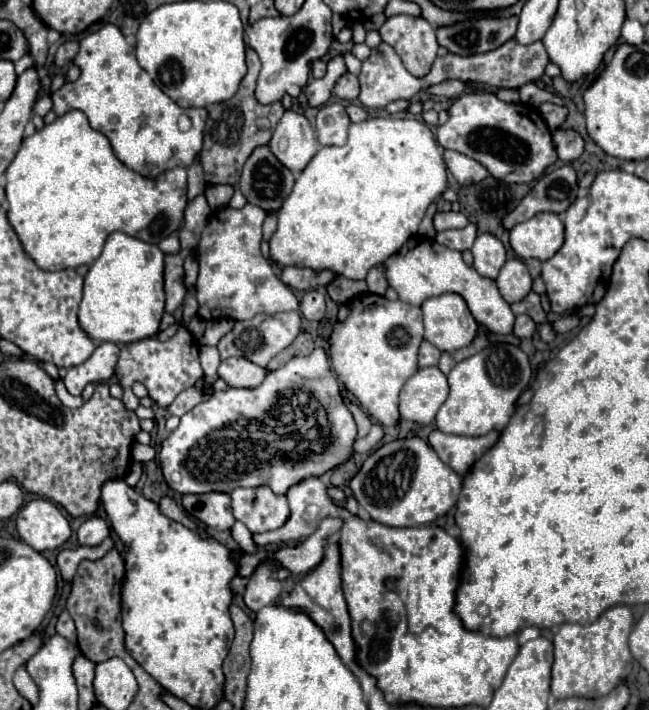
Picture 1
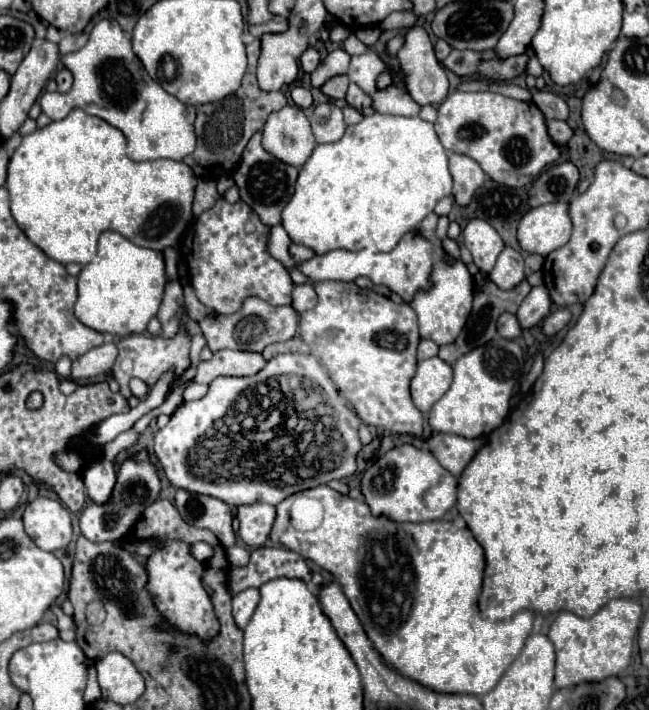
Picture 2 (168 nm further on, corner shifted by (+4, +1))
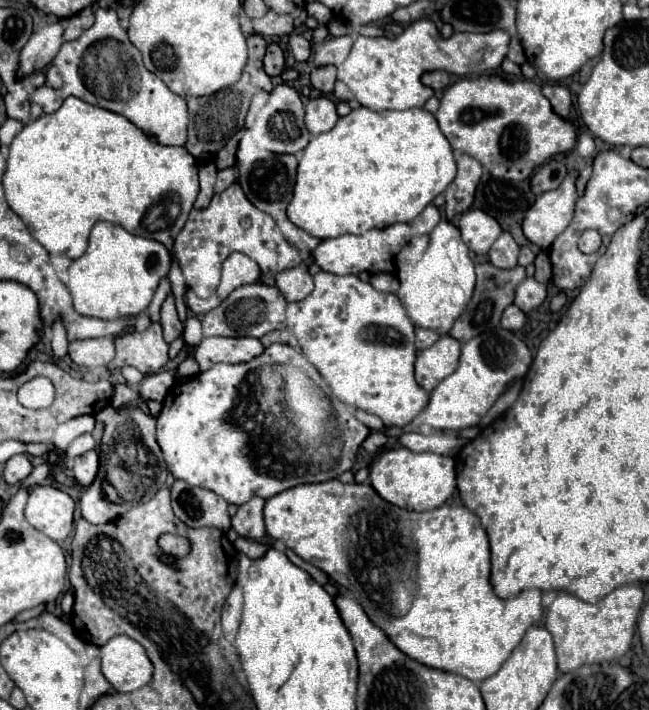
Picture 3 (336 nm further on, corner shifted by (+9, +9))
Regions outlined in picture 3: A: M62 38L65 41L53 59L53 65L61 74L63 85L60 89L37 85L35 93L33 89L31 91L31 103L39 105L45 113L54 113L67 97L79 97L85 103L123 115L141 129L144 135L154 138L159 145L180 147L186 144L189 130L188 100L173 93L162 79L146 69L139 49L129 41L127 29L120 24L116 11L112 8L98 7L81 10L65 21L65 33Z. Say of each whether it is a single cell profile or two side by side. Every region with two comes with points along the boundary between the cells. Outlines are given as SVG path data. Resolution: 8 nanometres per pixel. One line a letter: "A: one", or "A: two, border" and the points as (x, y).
A: two, border (93, 9), (94, 19), (92, 24), (77, 38), (65, 41)

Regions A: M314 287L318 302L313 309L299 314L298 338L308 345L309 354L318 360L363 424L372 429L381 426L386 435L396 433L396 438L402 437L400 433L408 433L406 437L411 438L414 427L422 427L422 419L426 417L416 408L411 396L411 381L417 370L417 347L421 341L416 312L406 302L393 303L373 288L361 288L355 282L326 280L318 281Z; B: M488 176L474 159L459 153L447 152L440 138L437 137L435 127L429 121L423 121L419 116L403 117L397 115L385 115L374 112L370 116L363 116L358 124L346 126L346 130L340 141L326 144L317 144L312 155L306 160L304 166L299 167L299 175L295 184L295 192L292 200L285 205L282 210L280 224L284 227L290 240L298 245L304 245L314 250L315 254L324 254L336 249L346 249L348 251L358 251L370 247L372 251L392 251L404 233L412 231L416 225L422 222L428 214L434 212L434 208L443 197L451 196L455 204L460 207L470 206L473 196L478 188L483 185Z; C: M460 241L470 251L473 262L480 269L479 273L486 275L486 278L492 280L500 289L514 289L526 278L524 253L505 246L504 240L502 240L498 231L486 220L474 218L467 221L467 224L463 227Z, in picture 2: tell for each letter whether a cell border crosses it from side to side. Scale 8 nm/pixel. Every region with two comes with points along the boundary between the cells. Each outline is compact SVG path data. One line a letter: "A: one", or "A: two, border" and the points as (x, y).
A: one
B: two, border (448, 153), (448, 169), (452, 179), (451, 195)
C: two, border (505, 246), (499, 252), (493, 266), (486, 275)

